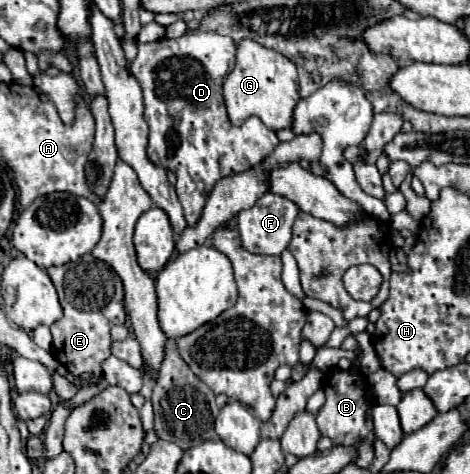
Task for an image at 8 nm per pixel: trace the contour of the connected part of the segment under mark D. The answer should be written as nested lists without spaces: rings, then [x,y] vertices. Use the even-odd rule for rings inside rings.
[[[186,34],[174,40],[156,40],[138,46],[138,56],[132,62],[130,72],[138,78],[142,92],[144,92],[144,106],[146,106],[146,122],[150,128],[148,134],[148,154],[150,160],[166,170],[172,170],[178,178],[176,192],[184,206],[184,216],[190,226],[196,226],[200,216],[200,206],[208,196],[210,190],[218,180],[246,172],[246,168],[258,166],[266,160],[274,148],[278,146],[276,132],[268,130],[260,120],[250,118],[242,126],[232,126],[226,114],[226,104],[222,96],[222,82],[230,72],[230,64],[236,62],[236,46],[228,36],[220,34]]]

